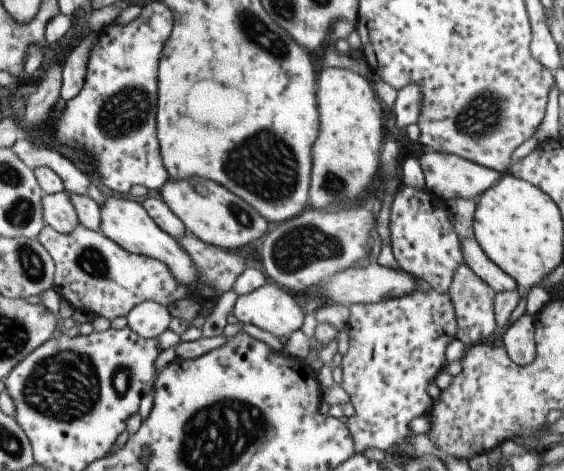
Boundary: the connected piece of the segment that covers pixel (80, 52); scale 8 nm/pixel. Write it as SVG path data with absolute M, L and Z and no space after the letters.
M90 32L82 38L78 45L68 54L65 62L61 64L61 87L59 97L66 102L74 98L83 85L85 66L90 54L90 48L96 44L99 32Z

